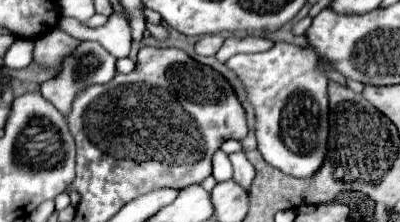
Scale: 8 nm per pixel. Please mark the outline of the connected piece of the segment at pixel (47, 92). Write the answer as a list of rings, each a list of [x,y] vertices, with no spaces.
[[[82,42],[76,50],[74,50],[74,54],[70,56],[70,58],[66,58],[66,62],[64,62],[64,70],[58,74],[58,76],[54,76],[52,80],[46,80],[42,86],[40,86],[40,92],[42,92],[42,96],[46,98],[46,100],[50,100],[60,112],[70,112],[70,104],[72,104],[72,100],[74,100],[74,96],[82,90],[82,88],[86,88],[86,86],[90,86],[90,84],[106,84],[108,80],[112,80],[114,78],[114,74],[116,74],[116,58],[108,52],[108,50],[104,50],[102,48],[102,44],[100,42]]]

